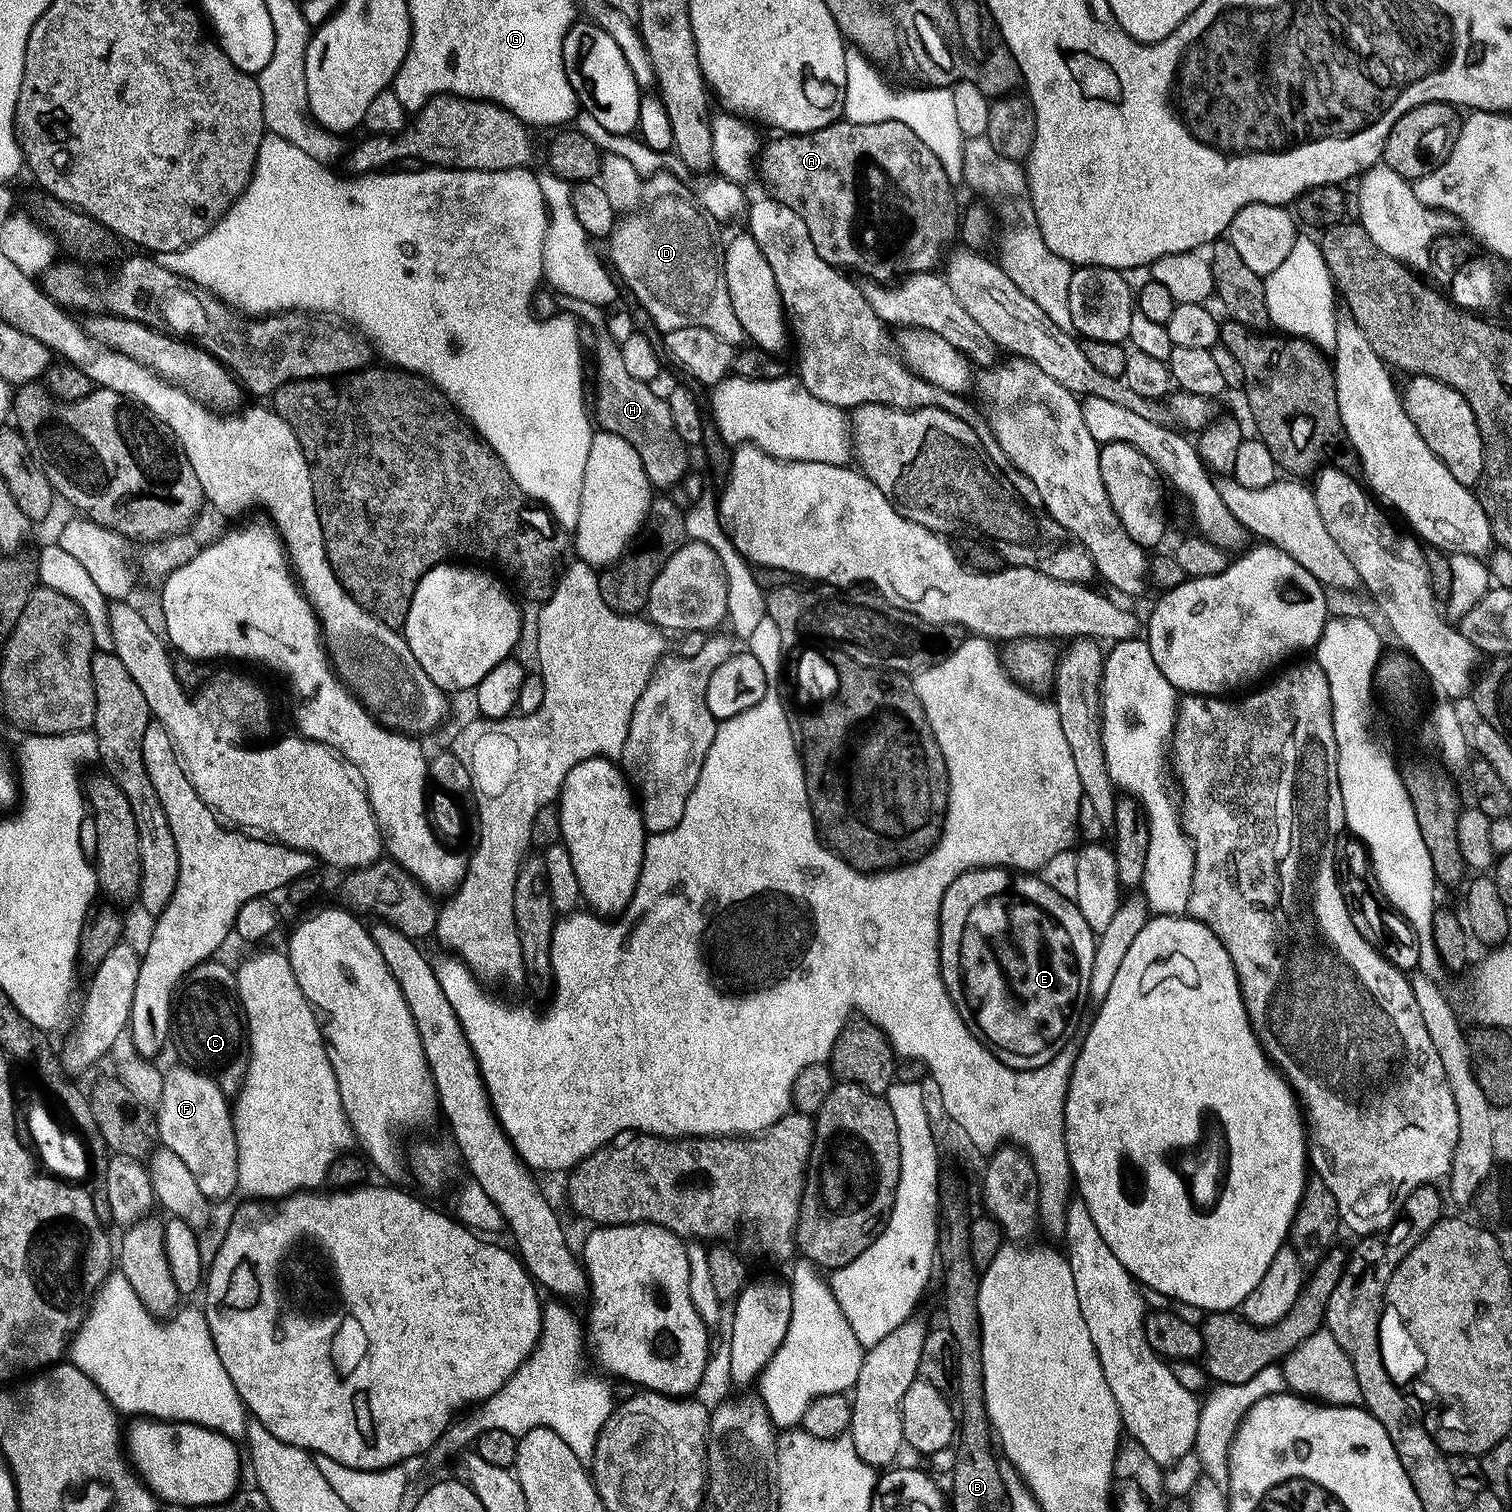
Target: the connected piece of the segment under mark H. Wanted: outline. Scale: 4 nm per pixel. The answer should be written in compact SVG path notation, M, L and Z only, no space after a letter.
M600 322L594 323L590 332L592 344L596 354L596 412L594 408L594 420L603 431L613 432L622 438L626 438L636 447L636 452L640 455L648 480L657 489L668 488L671 484L679 485L684 475L690 469L688 463L689 445L684 443L684 439L676 433L676 427L672 425L672 415L667 400L656 398L648 389L647 383L639 381L626 370L620 353L620 344L613 340L612 333Z

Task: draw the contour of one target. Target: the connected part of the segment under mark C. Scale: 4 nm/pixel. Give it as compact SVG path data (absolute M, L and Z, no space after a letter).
M209 958L203 964L194 966L185 974L174 997L174 1044L180 1047L180 1056L185 1065L204 1072L215 1079L216 1085L226 1094L239 1093L248 1073L248 1030L244 1006L240 1003L240 993L236 991L236 974L230 967L219 964L219 959Z

